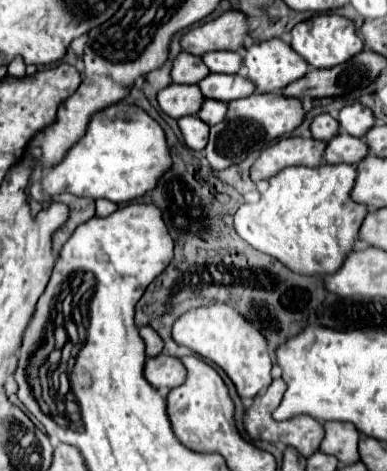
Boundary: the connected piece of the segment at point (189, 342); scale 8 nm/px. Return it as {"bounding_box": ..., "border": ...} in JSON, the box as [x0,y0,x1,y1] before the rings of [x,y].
{"bounding_box":[173,303,271,397],"border":[[[225,303],[189,309],[173,323],[173,341],[219,365],[235,383],[239,397],[255,397],[271,383],[271,357],[267,353],[267,341],[237,309],[231,309]]]}

